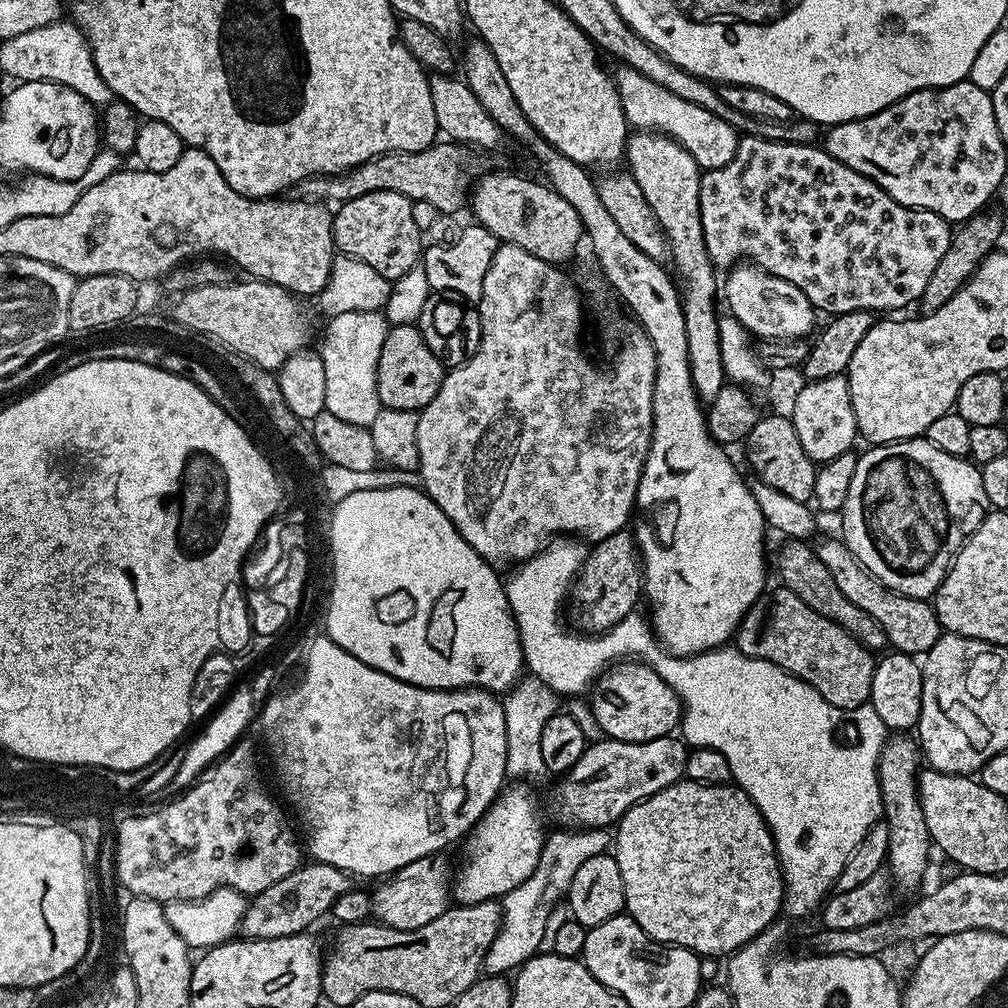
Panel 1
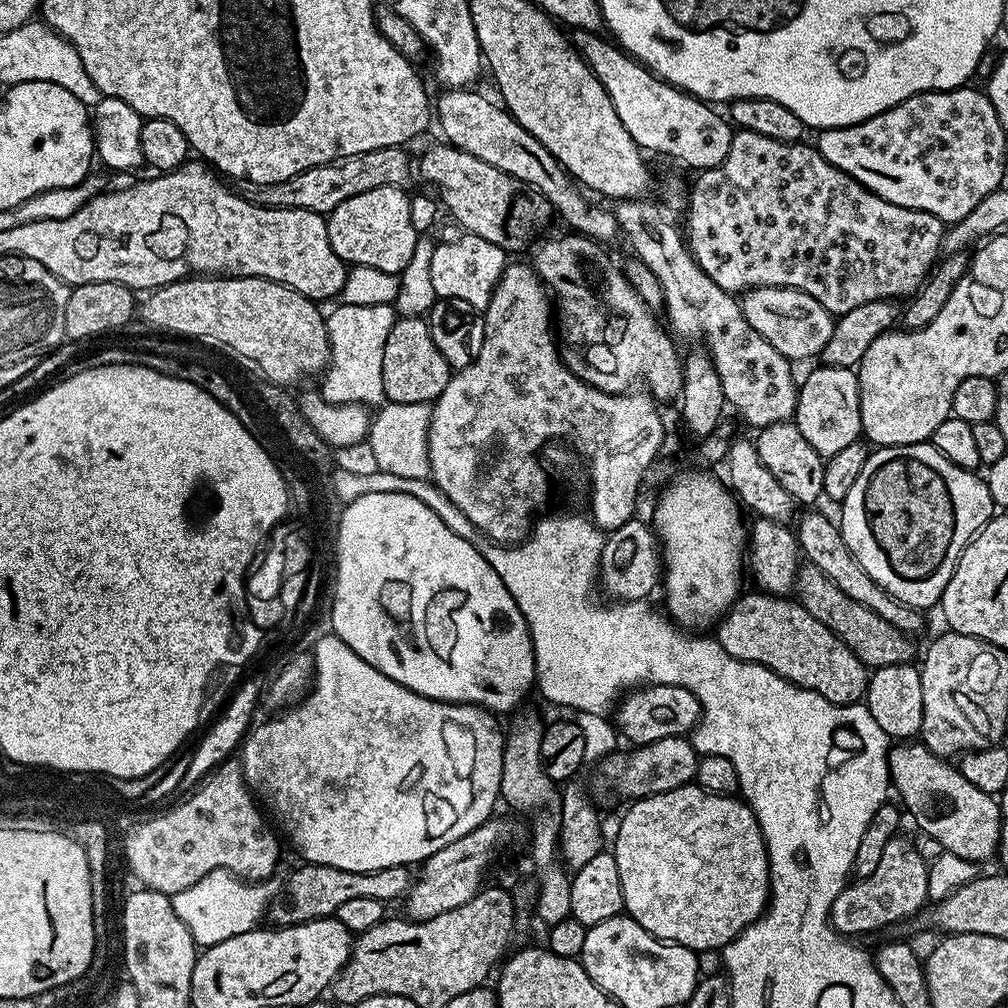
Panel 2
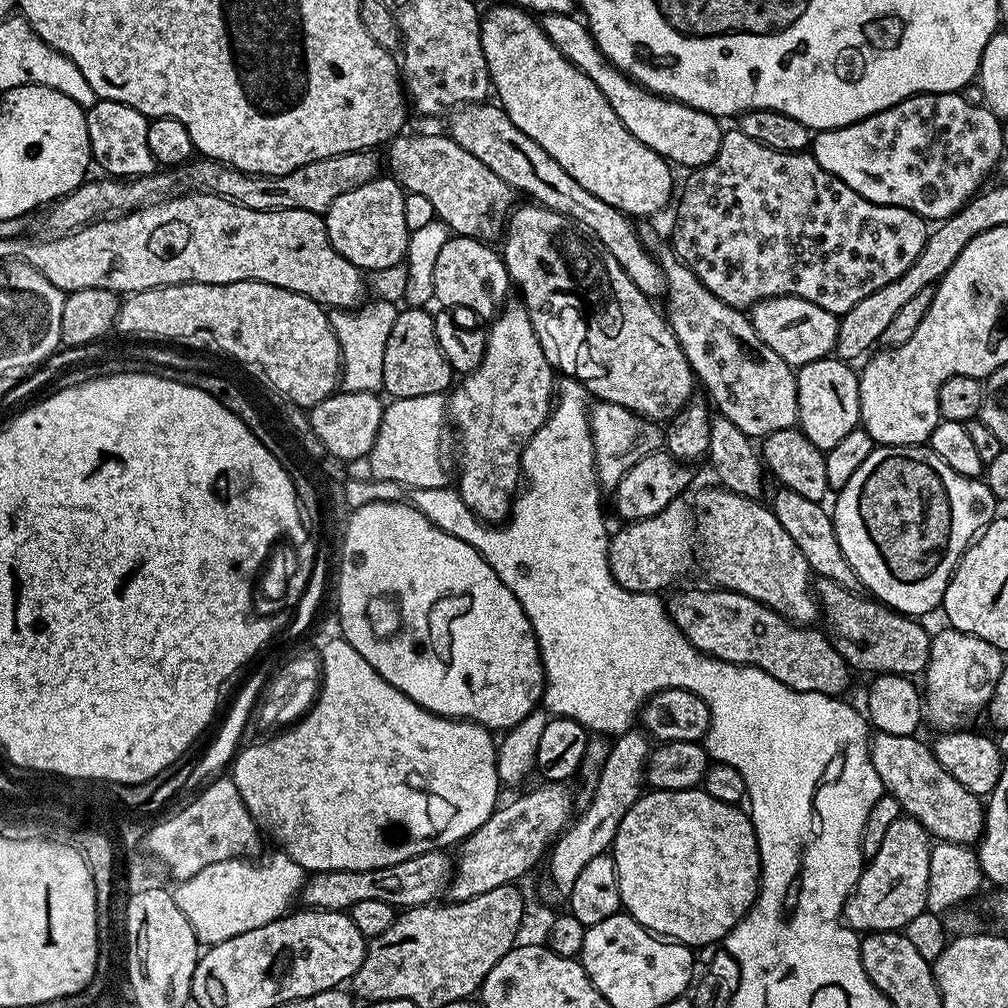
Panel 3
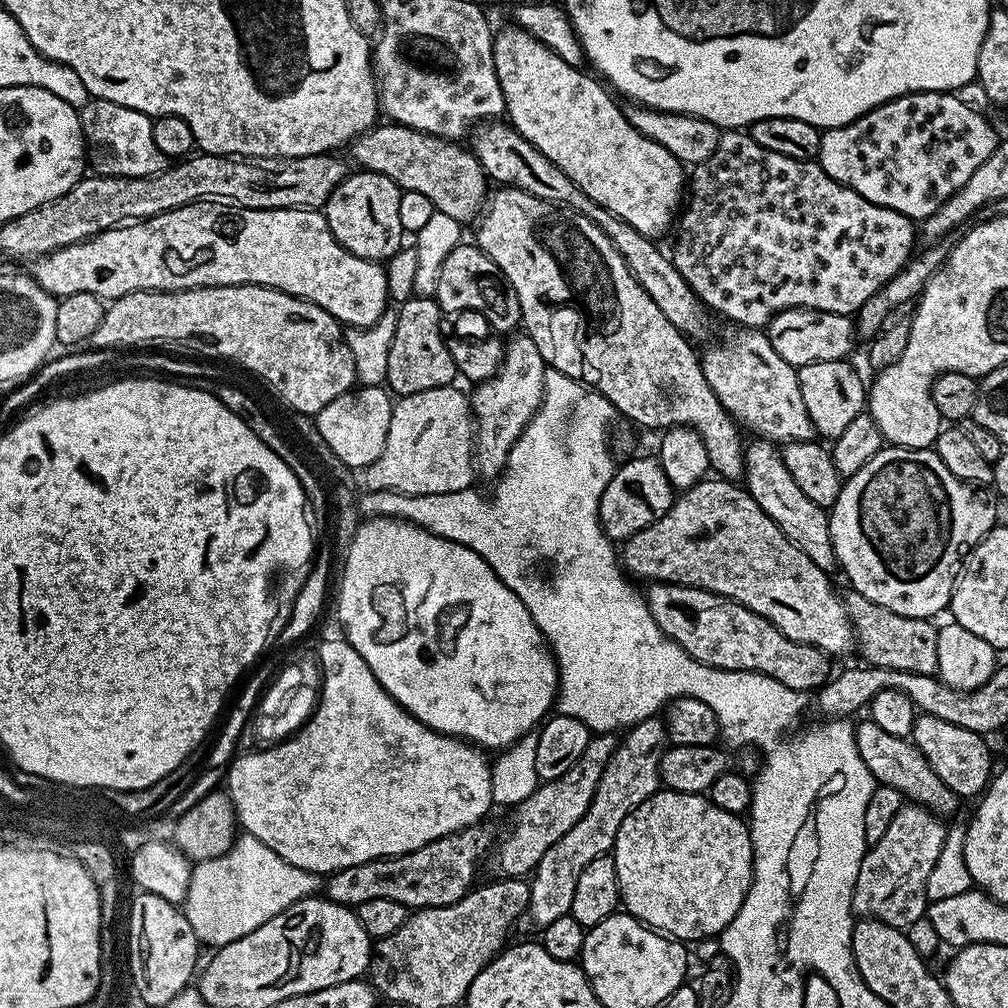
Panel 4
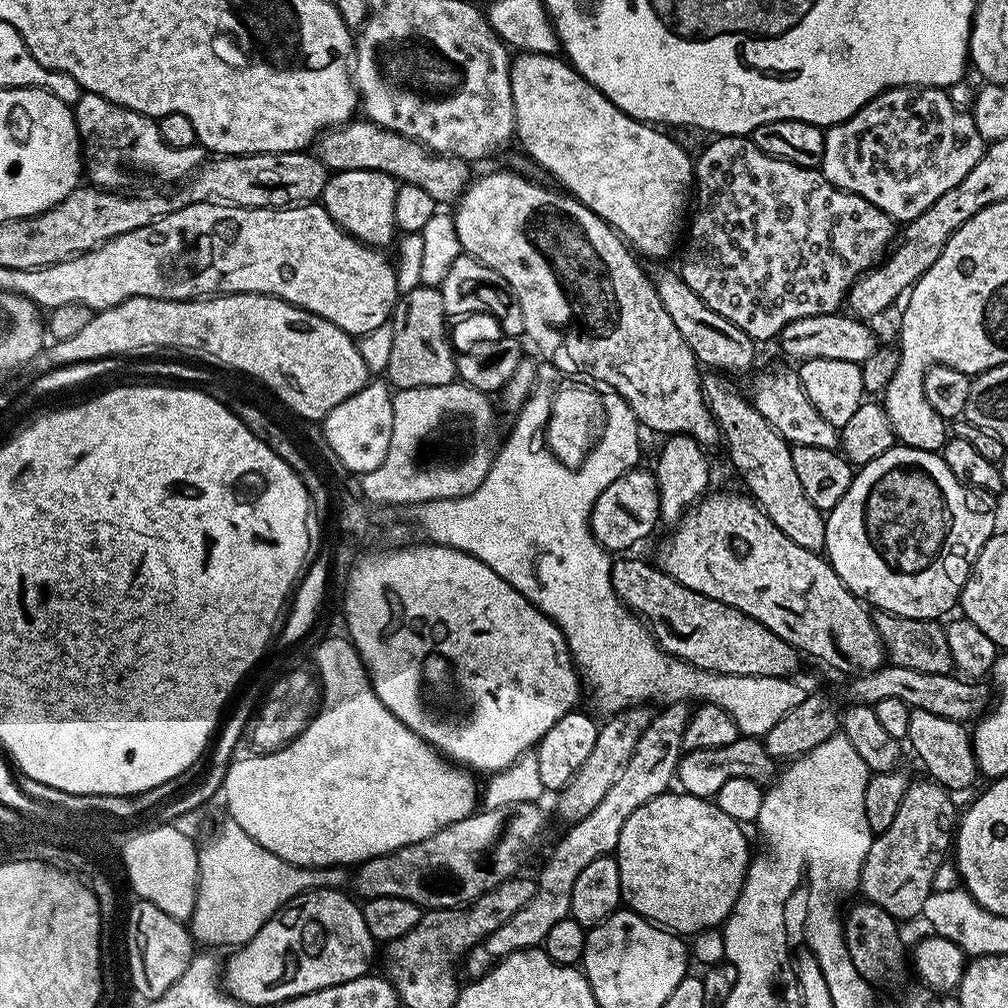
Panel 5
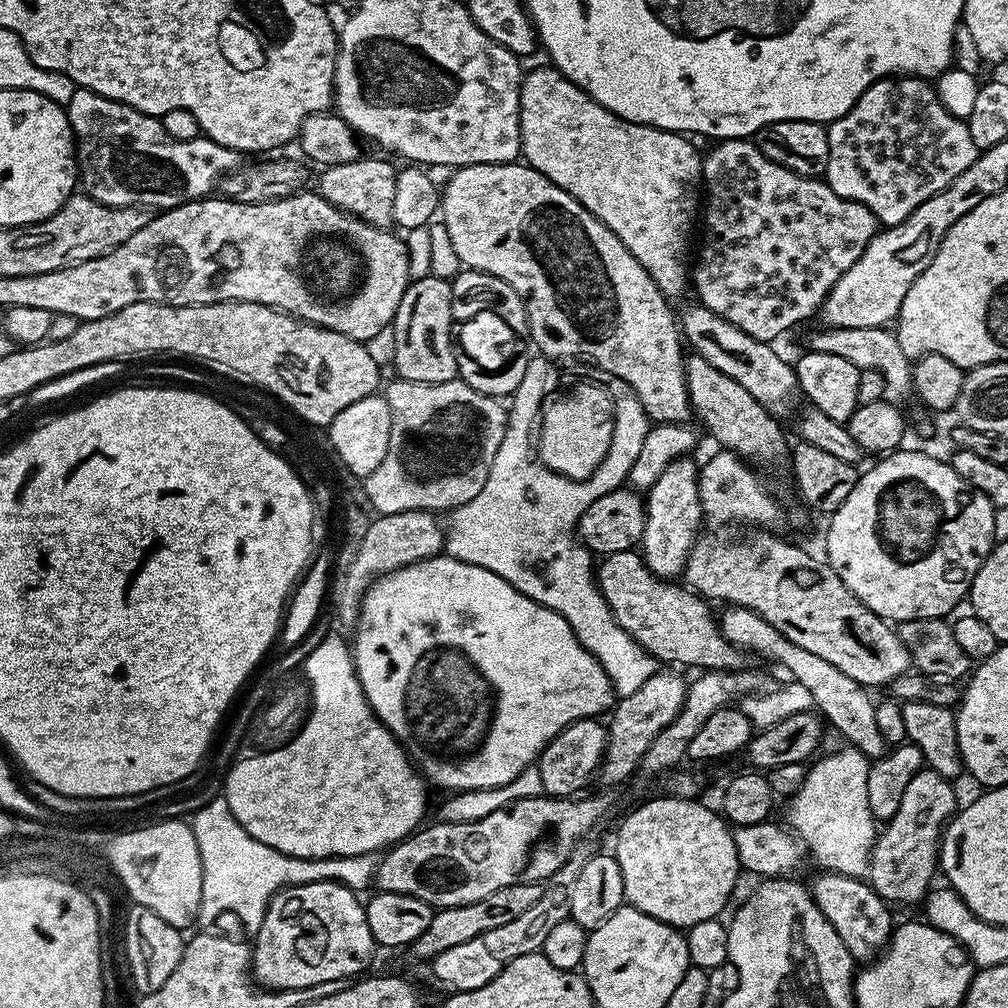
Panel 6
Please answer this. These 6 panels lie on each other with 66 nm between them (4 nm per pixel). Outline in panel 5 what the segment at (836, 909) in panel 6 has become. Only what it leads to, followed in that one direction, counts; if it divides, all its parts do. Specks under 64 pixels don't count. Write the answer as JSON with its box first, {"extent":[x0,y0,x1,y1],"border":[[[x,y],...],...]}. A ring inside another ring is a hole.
{"extent":[843,902,910,986],"border":[[[859,902],[849,910],[848,916],[843,917],[844,922],[844,941],[846,950],[850,950],[850,962],[854,962],[854,970],[863,978],[865,984],[877,986],[876,984],[896,984],[904,976],[904,967],[909,967],[910,960],[904,956],[904,940],[900,937],[901,925],[882,906],[874,906],[867,902]]]}

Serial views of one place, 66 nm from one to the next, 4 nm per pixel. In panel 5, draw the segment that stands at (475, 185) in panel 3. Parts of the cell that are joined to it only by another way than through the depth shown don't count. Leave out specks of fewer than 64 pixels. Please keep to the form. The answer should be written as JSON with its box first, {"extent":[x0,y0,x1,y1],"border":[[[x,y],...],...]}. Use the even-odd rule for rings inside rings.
{"extent":[314,118,470,206],"border":[[[353,118],[347,124],[320,133],[314,141],[314,154],[332,172],[374,170],[385,172],[400,184],[422,186],[422,190],[426,190],[426,194],[430,194],[440,206],[459,201],[470,183],[469,161],[430,152],[417,140],[386,130],[367,118]]]}

